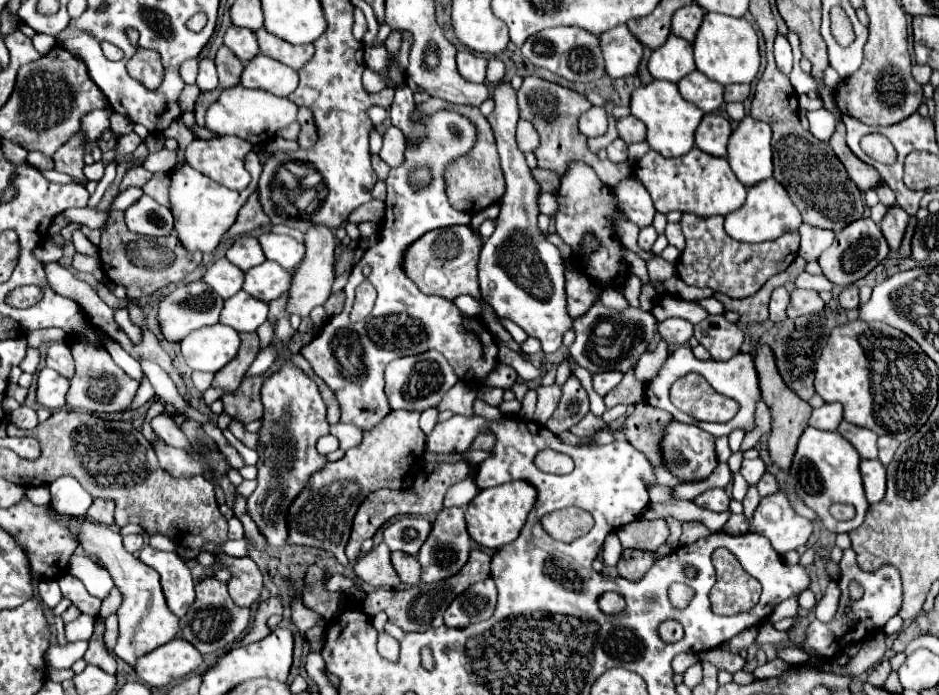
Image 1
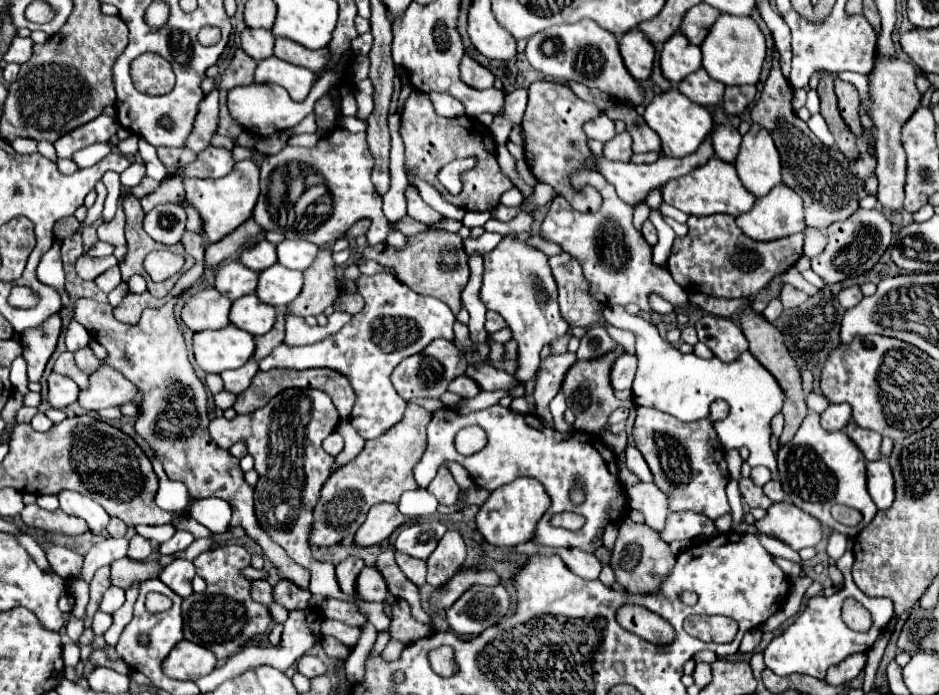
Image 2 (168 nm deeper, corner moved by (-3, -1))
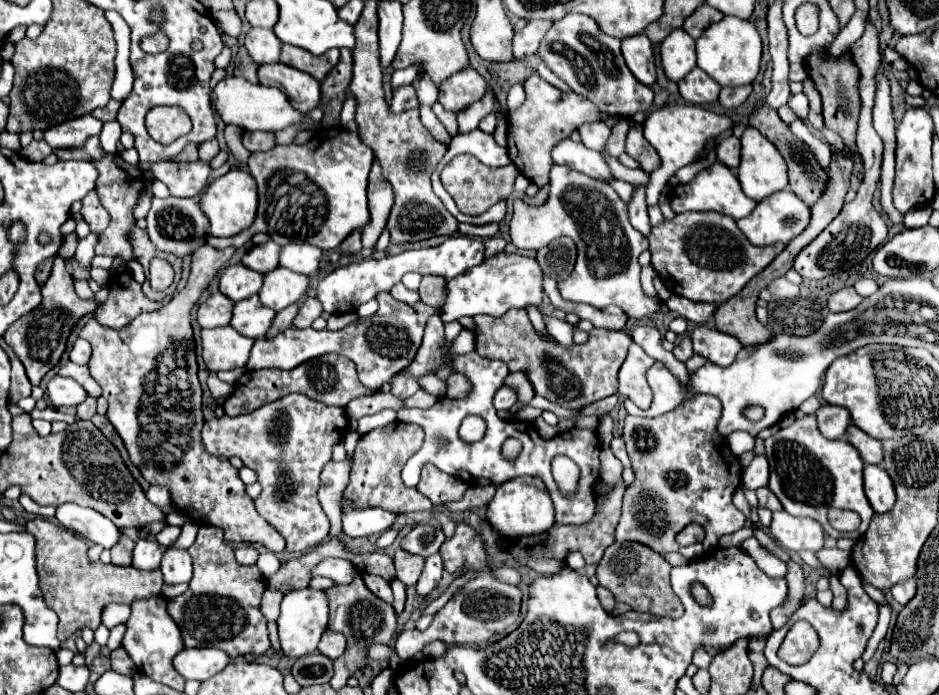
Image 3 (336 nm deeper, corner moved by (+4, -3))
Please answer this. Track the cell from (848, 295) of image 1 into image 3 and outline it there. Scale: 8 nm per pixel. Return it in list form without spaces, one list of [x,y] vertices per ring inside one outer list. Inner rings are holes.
[[[842,288],[828,298],[828,308],[832,312],[846,312],[856,308],[862,302],[862,296],[854,288]]]

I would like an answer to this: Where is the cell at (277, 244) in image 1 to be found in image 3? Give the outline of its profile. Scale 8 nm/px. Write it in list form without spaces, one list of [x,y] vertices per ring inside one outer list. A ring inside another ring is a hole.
[[[286,244],[280,250],[280,266],[308,276],[318,270],[320,258],[322,250],[310,244]]]

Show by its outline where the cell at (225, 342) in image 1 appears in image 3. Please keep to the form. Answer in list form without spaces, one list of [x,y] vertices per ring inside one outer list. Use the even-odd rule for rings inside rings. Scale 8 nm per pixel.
[[[232,326],[202,330],[202,360],[210,372],[246,366],[252,338],[238,334]]]

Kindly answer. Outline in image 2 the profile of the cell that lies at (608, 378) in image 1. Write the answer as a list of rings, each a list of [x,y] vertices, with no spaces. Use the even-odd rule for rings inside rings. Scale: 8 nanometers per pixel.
[[[623,354],[617,358],[613,370],[611,370],[611,384],[615,390],[629,390],[633,376],[637,370],[637,356],[635,354]]]

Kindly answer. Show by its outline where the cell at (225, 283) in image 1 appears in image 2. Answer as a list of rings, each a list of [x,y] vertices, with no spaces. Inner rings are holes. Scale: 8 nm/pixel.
[[[233,260],[219,268],[215,278],[215,288],[223,296],[237,300],[241,296],[253,294],[257,288],[257,280],[259,280],[259,274],[255,270],[249,270],[239,260]]]

